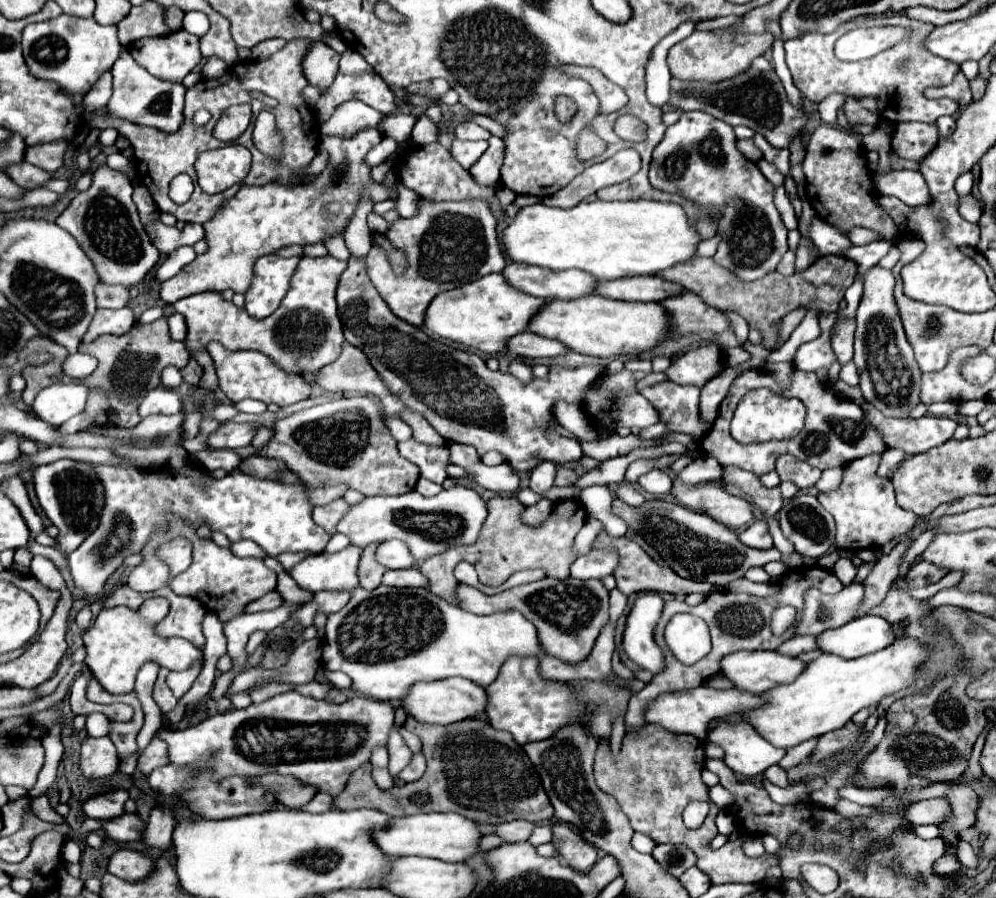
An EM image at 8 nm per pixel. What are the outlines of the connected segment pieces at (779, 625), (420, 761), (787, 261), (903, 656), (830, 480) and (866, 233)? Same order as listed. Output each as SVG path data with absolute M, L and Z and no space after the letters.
M792 606L776 608L772 614L772 632L776 636L780 636L786 628L790 628L794 624L794 616L796 616L796 610Z
M416 752L416 754L412 756L410 764L398 774L398 778L404 780L404 782L412 782L412 780L418 780L418 778L424 774L424 770L426 770L426 760L424 760L422 752Z
M788 250L786 254L783 256L780 264L778 264L778 268L776 268L780 274L784 274L784 276L790 276L795 272L795 252L792 250Z
M900 638L892 646L862 656L844 660L834 654L822 654L812 660L808 668L792 684L776 686L760 694L766 704L752 714L744 714L768 742L780 748L792 748L808 738L822 736L830 730L842 728L858 710L878 706L882 698L892 696L914 682L916 670L926 662L928 646L916 638Z
M843 467L824 470L824 472L822 472L820 482L816 484L816 488L818 488L820 492L830 492L830 490L834 490L834 488L836 488L836 486L840 486L840 483L842 482L843 471Z
M856 228L852 230L852 234L848 234L848 238L852 244L868 244L876 240L876 234L872 234L872 230L868 228Z

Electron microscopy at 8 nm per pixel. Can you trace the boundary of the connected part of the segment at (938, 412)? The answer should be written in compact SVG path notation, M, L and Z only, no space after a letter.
M936 402L928 406L930 416L954 416L958 412L958 406L954 402Z

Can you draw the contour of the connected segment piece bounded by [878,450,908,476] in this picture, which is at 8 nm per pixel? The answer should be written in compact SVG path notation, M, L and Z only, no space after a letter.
M886 450L886 454L882 456L882 464L880 464L880 468L878 468L878 476L890 476L890 472L902 462L902 460L906 460L906 452L904 450L898 450L898 454L896 452L892 452L892 450Z

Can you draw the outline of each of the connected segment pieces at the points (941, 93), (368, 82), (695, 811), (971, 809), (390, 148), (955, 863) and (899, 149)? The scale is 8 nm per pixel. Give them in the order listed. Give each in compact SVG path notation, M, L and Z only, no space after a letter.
M958 72L954 82L950 82L944 88L928 88L926 96L928 98L944 98L944 96L948 96L948 98L960 102L960 106L968 106L972 102L970 84L968 84L968 80L966 80L966 76L962 72Z
M348 48L344 54L342 54L342 60L340 60L340 70L332 82L332 86L320 96L320 100L316 102L314 110L316 110L316 116L320 122L326 122L334 110L346 102L346 100L362 100L364 104L372 106L374 110L382 112L382 114L388 114L394 110L394 94L392 90L388 88L388 84L380 78L380 74L362 58L362 54L358 54L356 50Z
M690 802L684 810L684 824L688 828L698 828L702 824L702 818L706 818L713 805L715 804L712 802Z
M960 782L954 790L948 792L948 800L952 804L952 816L940 824L944 830L942 838L948 846L946 854L956 854L956 844L958 844L958 832L964 828L970 828L976 820L976 810L978 810L978 796L968 786L966 782Z
M384 138L376 148L372 148L372 150L366 154L366 164L368 164L368 166L378 166L378 164L382 164L396 148L398 148L398 144L396 144L394 138Z
M942 856L936 864L934 864L934 870L938 874L956 874L960 872L964 866L960 864L960 860L956 856Z
M902 122L902 124L896 124L892 148L898 156L920 162L934 150L938 138L938 128L934 124Z

